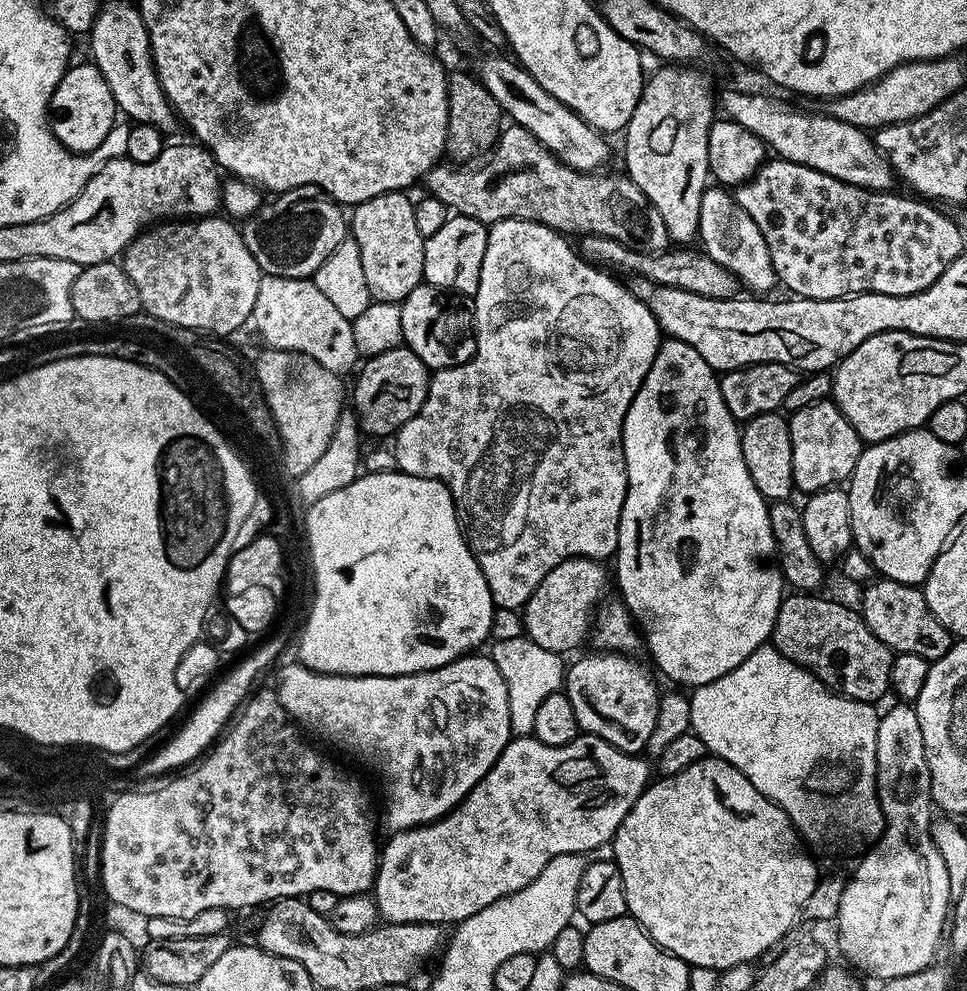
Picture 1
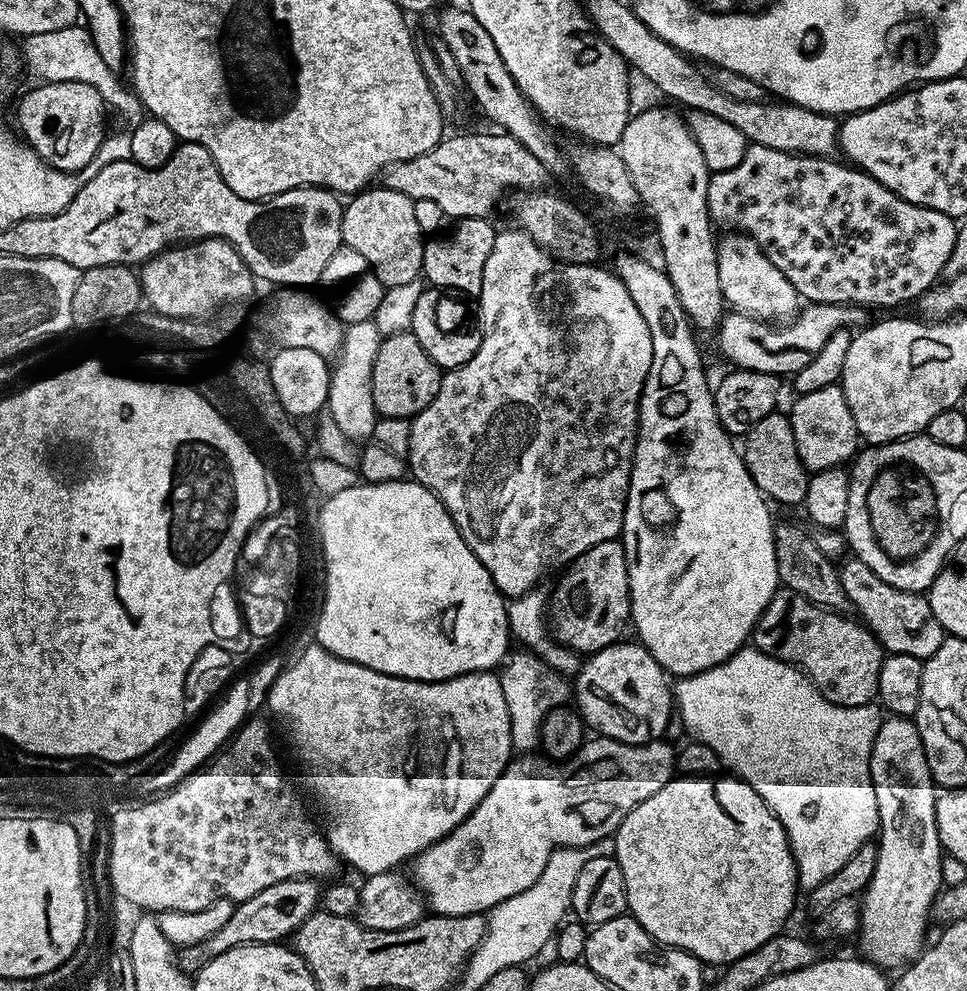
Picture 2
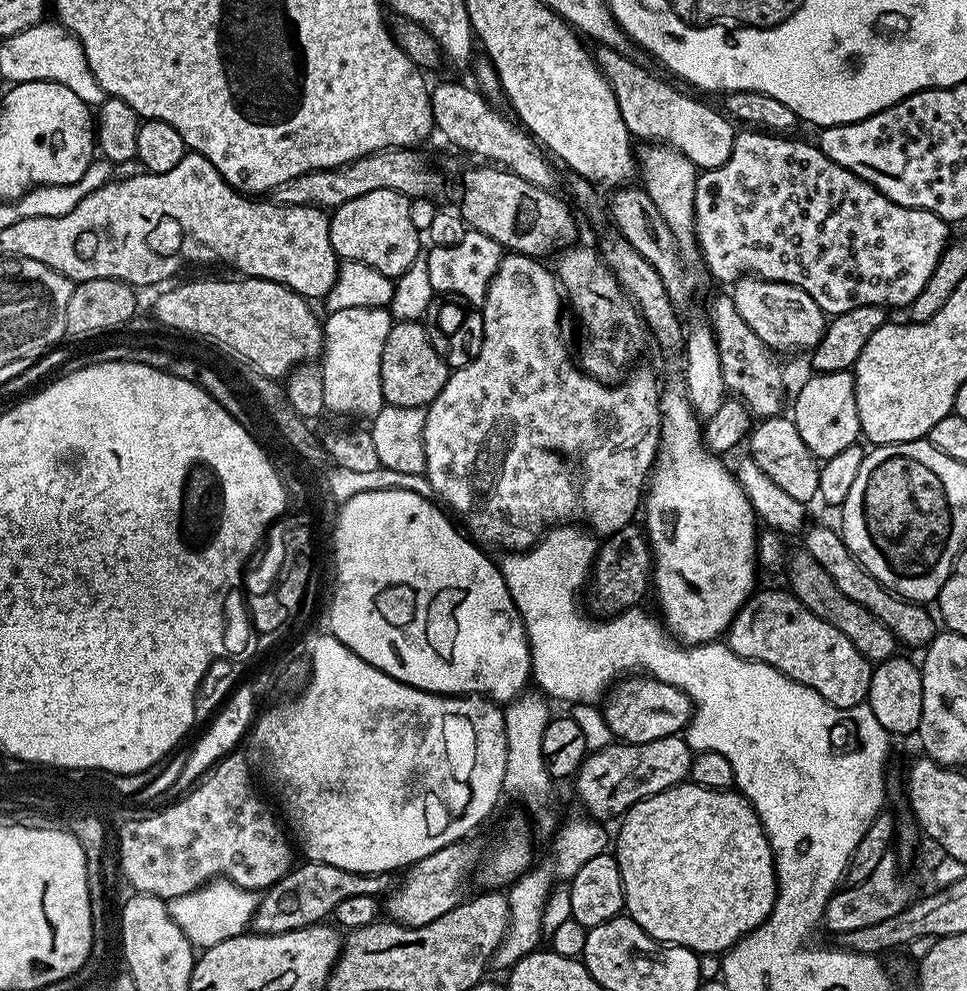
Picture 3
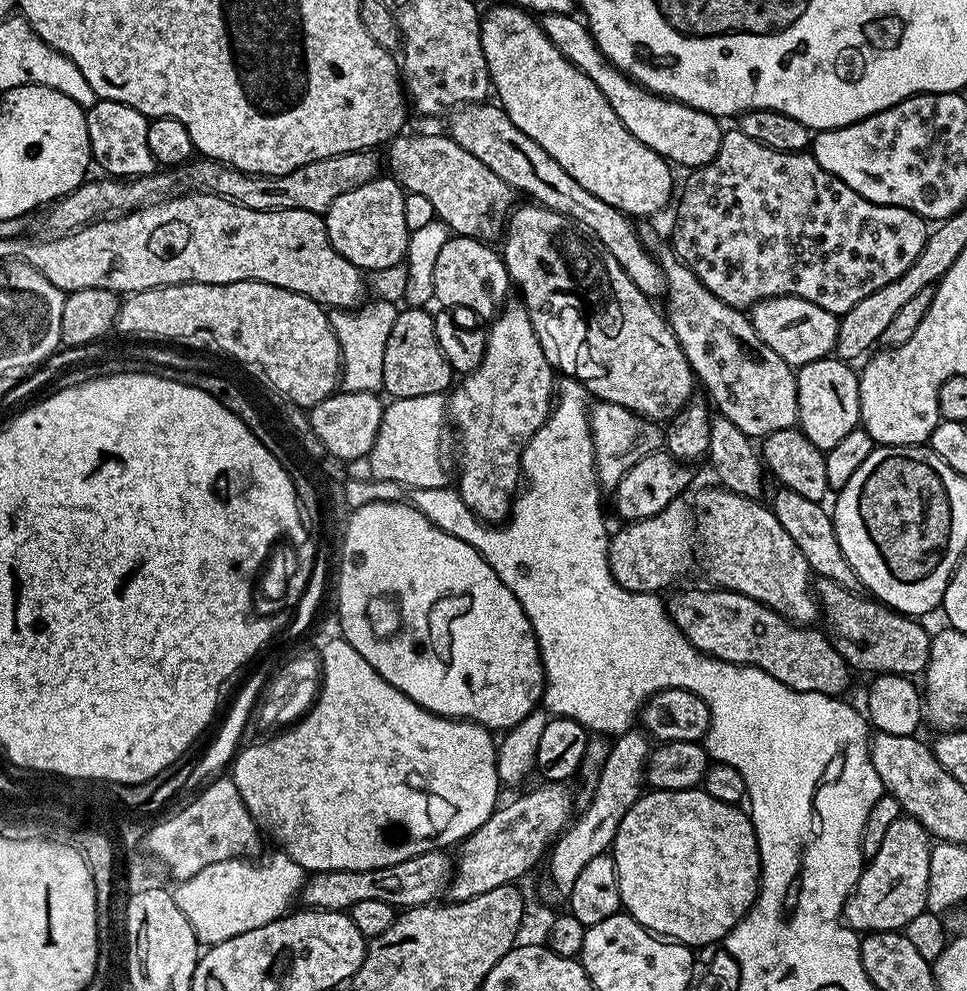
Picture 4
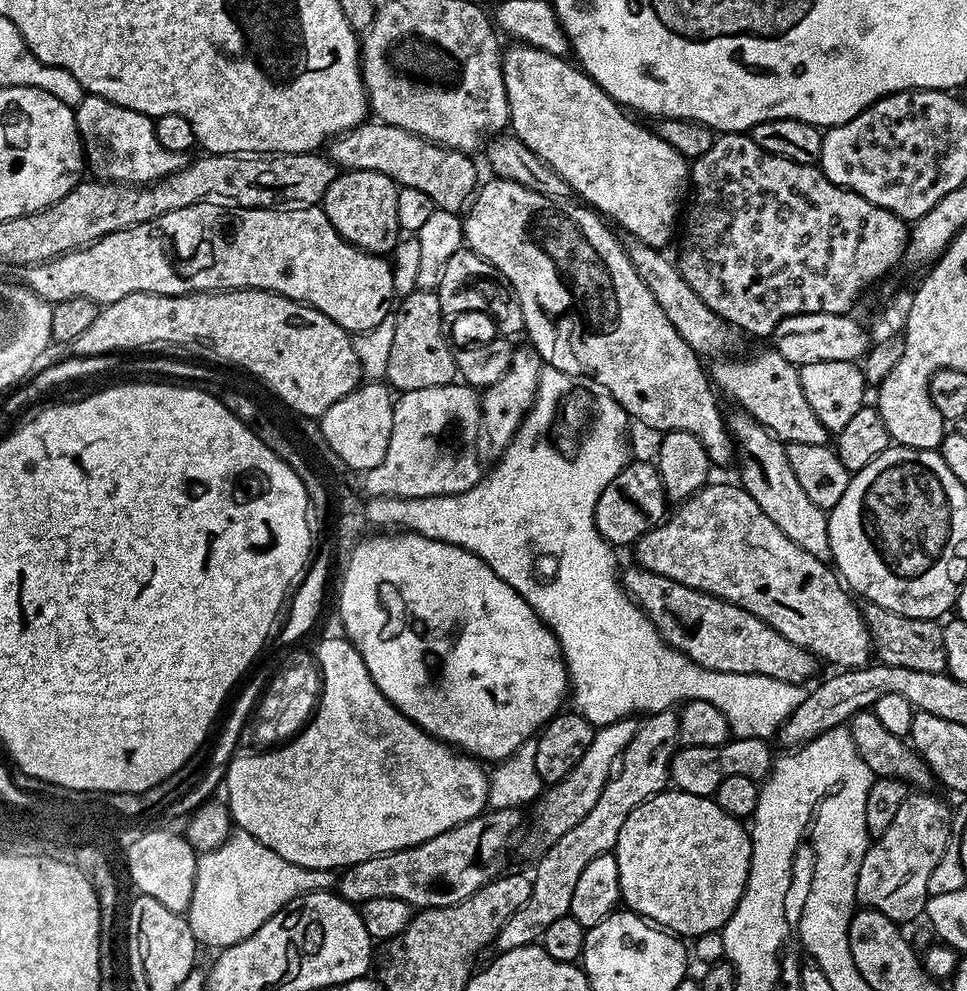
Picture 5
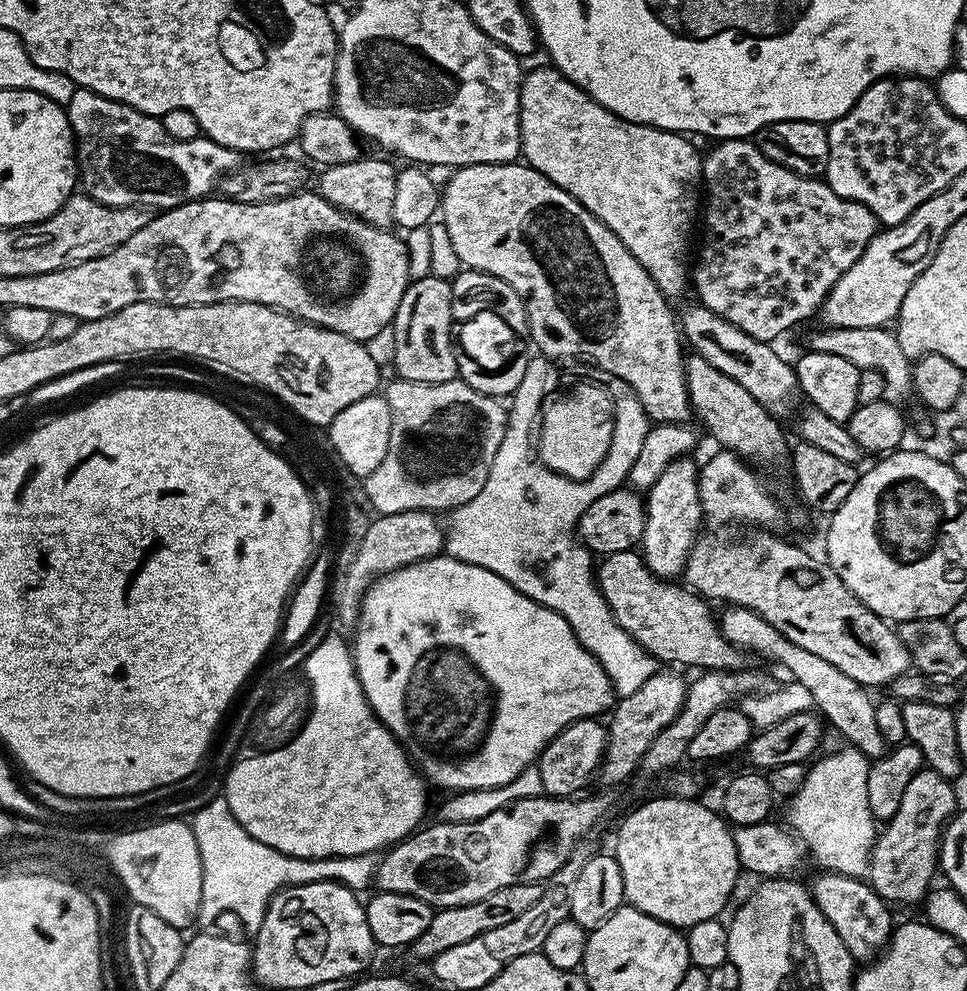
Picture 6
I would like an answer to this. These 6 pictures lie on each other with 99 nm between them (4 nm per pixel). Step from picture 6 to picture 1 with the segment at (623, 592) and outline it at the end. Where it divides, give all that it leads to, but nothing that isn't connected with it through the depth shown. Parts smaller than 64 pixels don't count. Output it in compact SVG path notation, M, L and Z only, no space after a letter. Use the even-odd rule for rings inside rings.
M792 594L796 596L792 596L789 598L781 599L780 609L778 610L778 614L776 615L776 621L774 622L774 626L772 627L772 635L770 637L771 647L777 648L782 655L786 658L790 658L790 662L792 665L797 664L798 666L802 666L808 672L813 672L814 675L817 676L818 679L823 682L827 688L832 689L833 692L840 693L841 696L849 696L852 700L861 700L862 702L866 702L867 704L876 704L880 702L880 699L883 698L887 693L889 694L890 689L892 687L891 682L891 666L894 657L894 653L892 649L886 647L886 645L880 641L879 638L873 634L870 629L866 626L866 622L864 621L863 616L860 615L859 611L855 607L847 608L844 604L839 604L836 600L827 600L826 597L820 596L821 594Z

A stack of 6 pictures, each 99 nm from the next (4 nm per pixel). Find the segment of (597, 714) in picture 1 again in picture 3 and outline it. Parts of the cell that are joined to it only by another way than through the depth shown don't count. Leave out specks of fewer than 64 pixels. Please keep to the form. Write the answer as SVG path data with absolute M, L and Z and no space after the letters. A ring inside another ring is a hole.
M651 674L621 679L607 693L602 704L604 720L610 726L613 737L626 744L645 744L683 733L692 718L692 710L692 700L685 692L654 679Z

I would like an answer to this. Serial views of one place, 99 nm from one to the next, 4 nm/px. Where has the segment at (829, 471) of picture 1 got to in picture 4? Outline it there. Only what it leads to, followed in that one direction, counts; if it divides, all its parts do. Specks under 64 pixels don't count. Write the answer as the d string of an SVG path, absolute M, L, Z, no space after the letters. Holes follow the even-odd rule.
M825 358L797 367L795 373L798 427L810 442L814 442L814 446L826 454L860 424L860 377L857 369L839 358Z

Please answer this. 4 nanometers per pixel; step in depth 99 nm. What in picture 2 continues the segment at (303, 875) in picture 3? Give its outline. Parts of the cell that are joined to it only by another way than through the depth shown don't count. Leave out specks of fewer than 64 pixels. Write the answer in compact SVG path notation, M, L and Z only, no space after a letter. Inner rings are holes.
M301 876L294 880L279 880L274 886L266 886L254 898L239 901L233 907L226 926L210 938L202 938L197 944L186 944L179 949L178 963L183 972L195 974L203 970L218 954L226 954L226 950L234 950L234 946L247 944L274 944L284 942L292 933L310 918L312 912L317 911L322 904L322 884L319 879L311 876Z

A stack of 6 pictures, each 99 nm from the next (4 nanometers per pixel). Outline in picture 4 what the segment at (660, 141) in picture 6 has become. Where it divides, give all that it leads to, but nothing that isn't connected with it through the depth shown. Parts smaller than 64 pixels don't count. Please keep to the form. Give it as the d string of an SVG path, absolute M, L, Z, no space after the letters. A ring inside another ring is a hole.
M512 2L500 4L483 13L480 37L482 54L486 54L490 88L500 107L510 122L514 122L522 134L530 134L530 138L534 138L534 142L538 142L538 146L542 146L542 150L546 150L546 154L550 154L550 158L554 158L554 162L578 182L578 186L590 190L594 198L602 198L602 202L614 206L629 218L652 218L648 216L673 203L673 165L654 154L650 146L642 146L642 142L618 122L618 114L614 114L607 98L586 78L586 74L582 74L582 70L573 67L550 38L546 38L541 21L533 13L517 8Z

